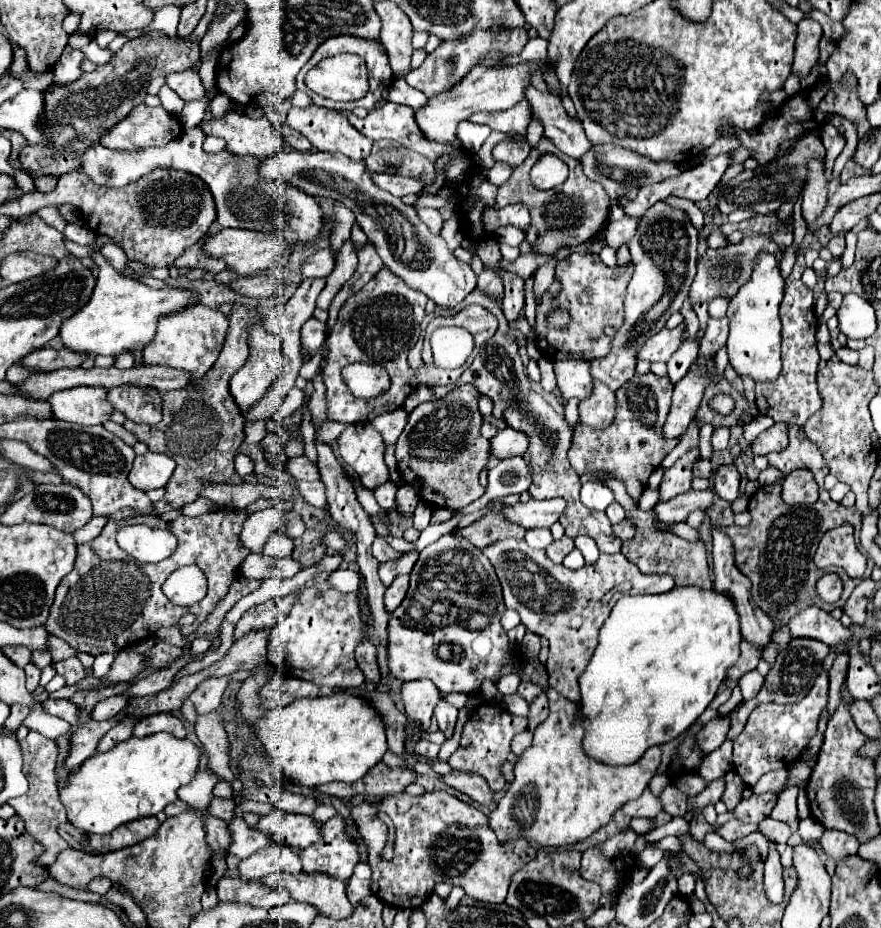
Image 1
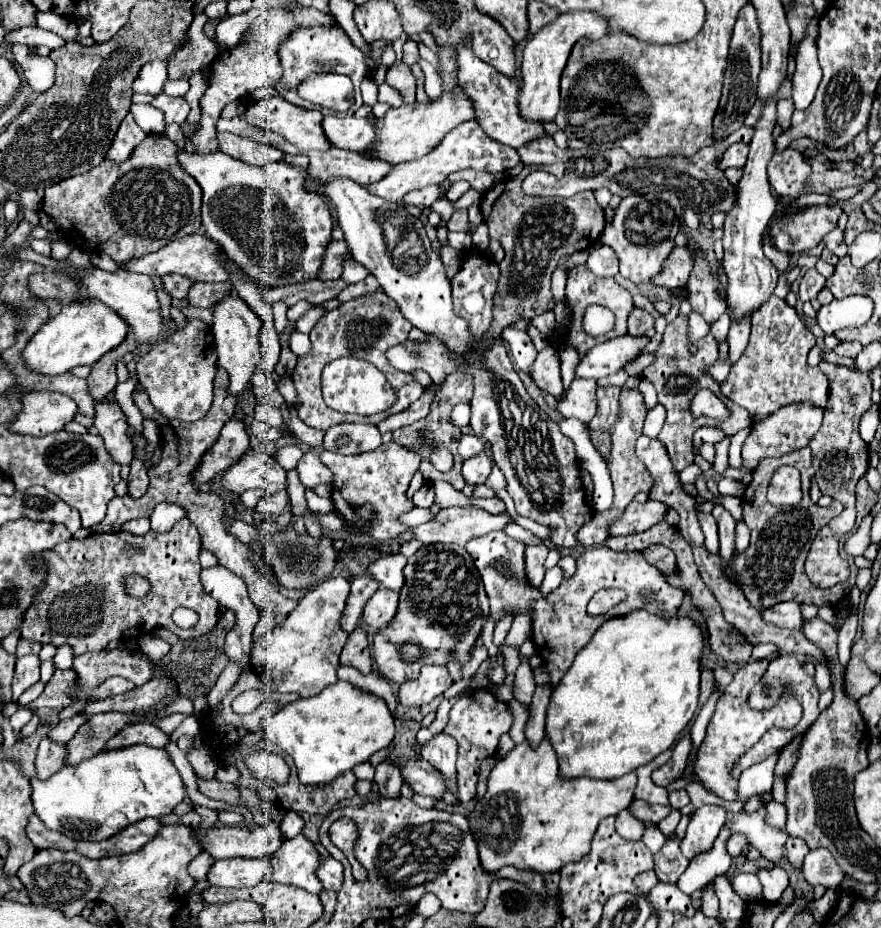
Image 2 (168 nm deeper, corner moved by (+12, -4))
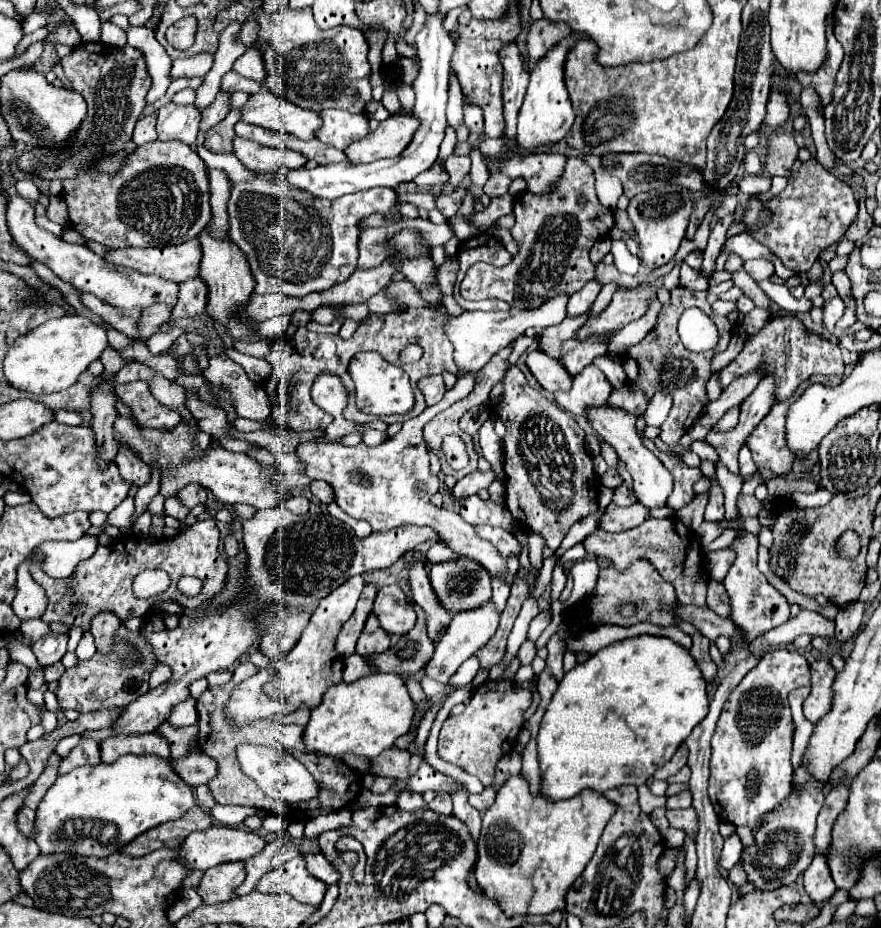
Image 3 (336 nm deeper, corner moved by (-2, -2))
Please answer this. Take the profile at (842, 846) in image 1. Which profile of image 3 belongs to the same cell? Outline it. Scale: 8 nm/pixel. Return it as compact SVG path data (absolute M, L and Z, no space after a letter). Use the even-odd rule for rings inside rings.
M817 854L813 858L813 862L805 870L803 878L805 878L805 890L807 890L807 894L811 896L811 900L815 904L827 902L831 898L831 894L835 892L835 888L837 888L833 878L831 878L827 858L823 858L823 854Z

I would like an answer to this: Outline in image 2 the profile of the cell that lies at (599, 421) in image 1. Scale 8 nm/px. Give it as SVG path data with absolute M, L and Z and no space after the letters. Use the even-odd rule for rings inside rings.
M575 378L565 396L557 400L555 410L563 418L577 418L581 422L591 422L597 408L595 390L597 390L597 380Z

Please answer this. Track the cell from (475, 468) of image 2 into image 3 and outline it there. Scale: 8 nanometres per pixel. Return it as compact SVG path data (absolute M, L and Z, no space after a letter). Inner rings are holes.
M475 470L471 474L467 474L465 478L461 478L455 486L453 486L453 496L455 498L467 498L471 494L477 494L479 490L483 488L489 488L489 484L495 480L495 472L493 470L487 470L487 472L481 472L481 470Z

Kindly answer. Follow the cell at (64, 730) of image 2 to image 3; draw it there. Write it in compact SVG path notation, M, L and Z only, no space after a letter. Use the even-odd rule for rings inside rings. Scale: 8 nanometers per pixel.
M74 734L68 737L63 738L57 745L55 752L61 756L61 758L65 758L69 754L69 752L77 746L82 740L81 734Z

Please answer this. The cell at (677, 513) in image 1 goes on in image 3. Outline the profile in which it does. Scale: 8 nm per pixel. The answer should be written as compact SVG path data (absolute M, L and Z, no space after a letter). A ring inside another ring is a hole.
M635 502L627 508L617 508L617 506L607 506L603 518L601 518L601 530L605 532L623 532L631 530L639 524L643 524L649 516L651 508L643 506L641 502Z

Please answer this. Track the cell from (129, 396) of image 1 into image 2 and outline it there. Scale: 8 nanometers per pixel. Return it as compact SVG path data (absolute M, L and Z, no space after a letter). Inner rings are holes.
M97 402L95 404L95 428L105 442L107 452L117 460L119 466L131 464L133 460L133 446L127 438L127 418L121 412L117 402Z

